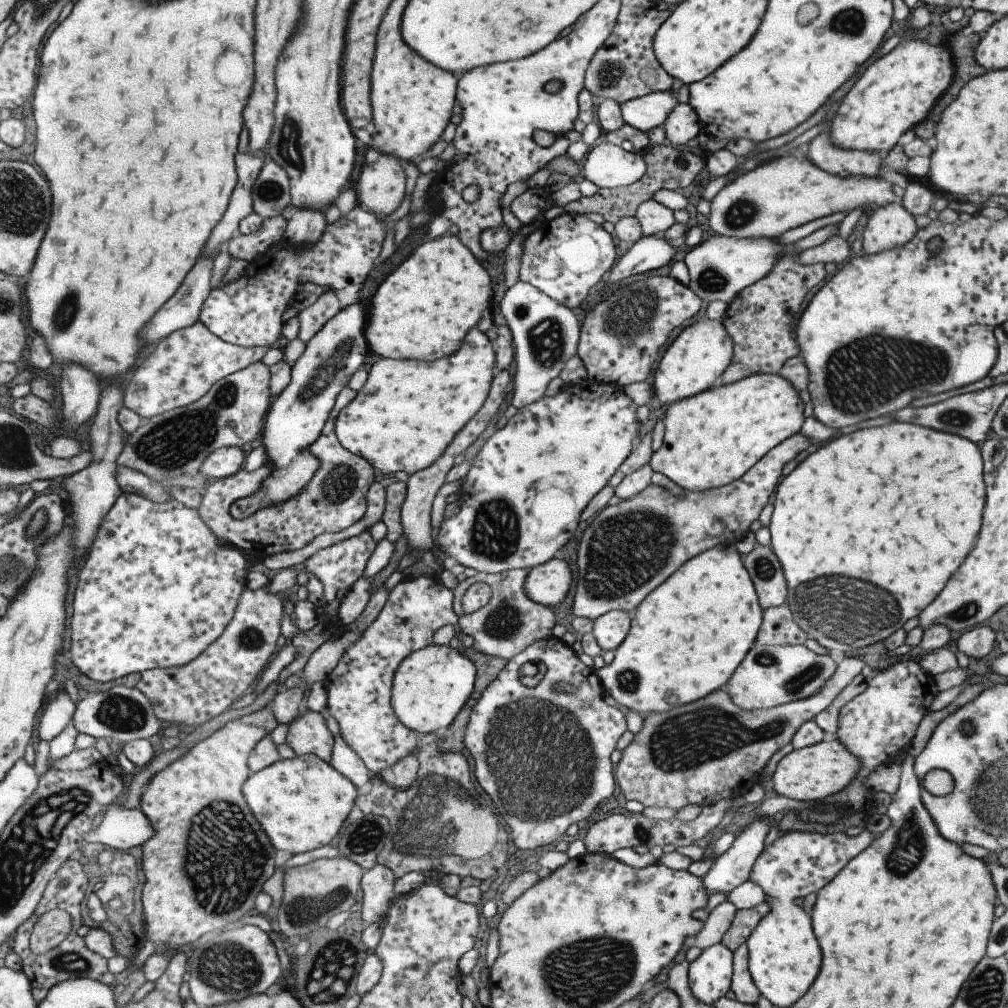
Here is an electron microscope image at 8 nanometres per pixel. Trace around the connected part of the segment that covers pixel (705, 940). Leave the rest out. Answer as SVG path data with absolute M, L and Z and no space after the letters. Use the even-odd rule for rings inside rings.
M724 901L716 905L708 913L702 929L695 935L687 937L683 941L683 946L679 949L679 952L673 956L673 960L670 961L670 965L664 966L659 973L652 979L652 986L664 982L667 978L667 970L675 964L681 963L684 960L687 950L703 950L712 944L719 943L729 923L734 917L737 909L729 902Z

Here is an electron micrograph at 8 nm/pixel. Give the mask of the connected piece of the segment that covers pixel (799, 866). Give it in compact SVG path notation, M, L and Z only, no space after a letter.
M867 828L856 836L845 833L820 833L819 831L785 831L778 834L771 845L762 849L751 866L748 880L753 881L764 894L771 898L770 911L758 922L744 942L748 950L748 971L760 995L772 1005L791 1006L803 996L818 975L821 964L821 951L815 938L811 919L793 900L803 898L809 892L816 893L827 884L854 856L857 856L871 841L872 833Z

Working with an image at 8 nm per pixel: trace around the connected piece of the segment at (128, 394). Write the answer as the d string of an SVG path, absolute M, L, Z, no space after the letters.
M200 320L157 342L155 350L134 372L125 390L125 406L137 412L143 420L189 406L202 399L222 378L263 361L270 350L270 347L234 345L220 339Z

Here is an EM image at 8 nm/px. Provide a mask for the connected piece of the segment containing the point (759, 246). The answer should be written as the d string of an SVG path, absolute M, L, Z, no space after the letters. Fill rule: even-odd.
M711 234L689 250L682 260L688 272L687 286L705 302L719 301L727 305L738 292L761 280L773 268L782 247L775 239L767 237L735 238Z

